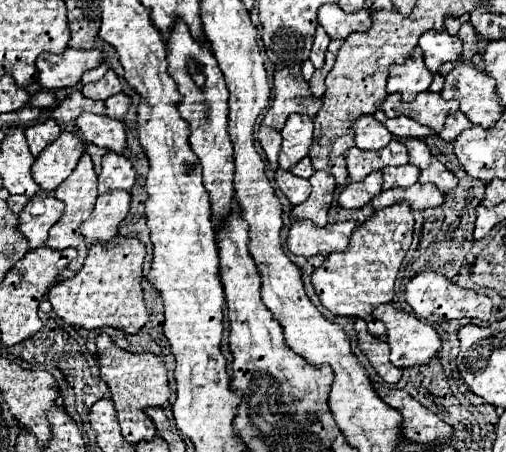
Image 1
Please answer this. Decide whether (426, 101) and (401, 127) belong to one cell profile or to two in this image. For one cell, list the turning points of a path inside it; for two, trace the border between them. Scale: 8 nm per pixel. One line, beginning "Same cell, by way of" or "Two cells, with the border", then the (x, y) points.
Two cells, with the border (380, 110), (389, 118), (400, 115), (411, 118), (411, 120), (423, 126), (432, 128), (436, 133)

